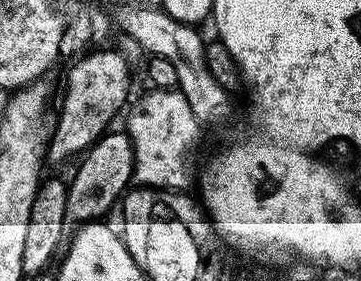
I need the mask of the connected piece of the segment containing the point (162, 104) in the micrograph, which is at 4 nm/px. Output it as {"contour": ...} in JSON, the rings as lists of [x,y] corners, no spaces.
{"contour":[[[151,88],[130,113],[130,142],[134,148],[133,180],[139,186],[151,189],[182,191],[185,185],[195,184],[194,148],[198,145],[200,126],[188,99],[177,88]]]}

